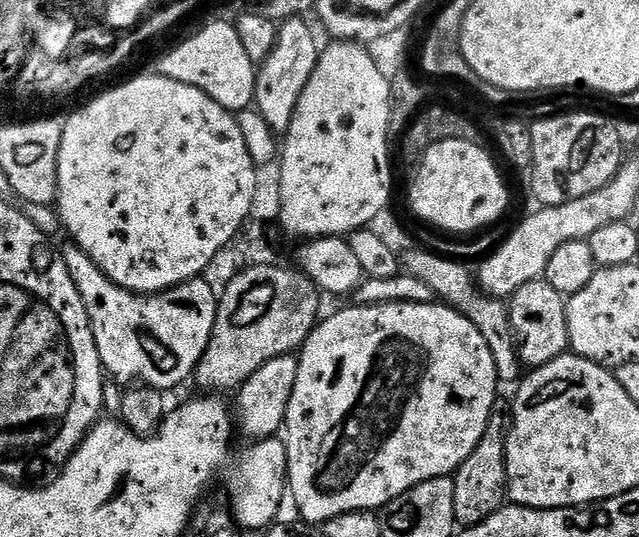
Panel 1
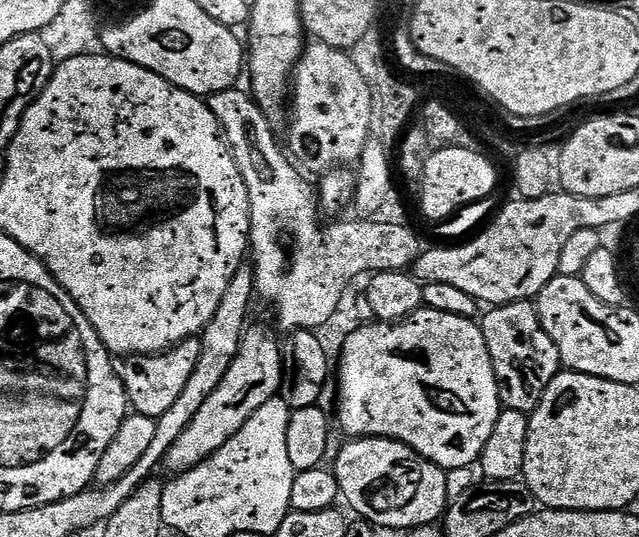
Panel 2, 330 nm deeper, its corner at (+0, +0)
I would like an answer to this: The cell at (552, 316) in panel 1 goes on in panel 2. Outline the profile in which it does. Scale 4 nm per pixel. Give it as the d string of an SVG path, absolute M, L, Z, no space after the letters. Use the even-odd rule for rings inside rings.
M531 299L510 301L487 309L479 321L486 338L486 350L494 366L494 374L500 391L500 402L504 408L529 414L542 402L542 394L553 378L562 370L558 346L546 334L538 318L538 310Z

